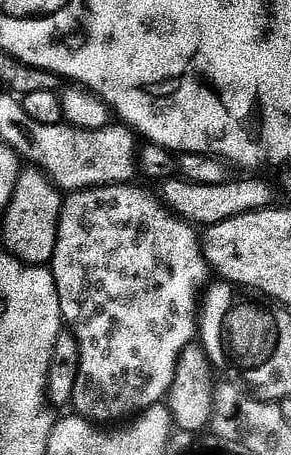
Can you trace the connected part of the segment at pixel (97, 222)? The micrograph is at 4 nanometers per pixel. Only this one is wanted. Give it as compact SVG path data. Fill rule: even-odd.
M121 183L66 194L61 205L59 237L51 264L59 293L61 318L64 326L76 337L79 345L79 377L75 381L75 393L71 407L82 419L88 419L98 425L113 425L118 421L136 417L147 408L158 406L168 396L179 357L183 353L183 349L187 349L187 345L194 342L199 331L199 291L197 295L197 289L201 282L203 285L210 278L208 275L211 275L211 268L205 261L203 245L199 240L198 228L191 223L185 223L176 215L170 214L158 198L154 196L152 198L133 187Z

